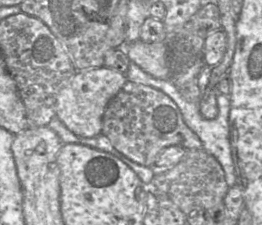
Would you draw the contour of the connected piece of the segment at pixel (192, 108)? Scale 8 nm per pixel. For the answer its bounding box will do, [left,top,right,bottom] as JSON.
[125,61,239,187]

